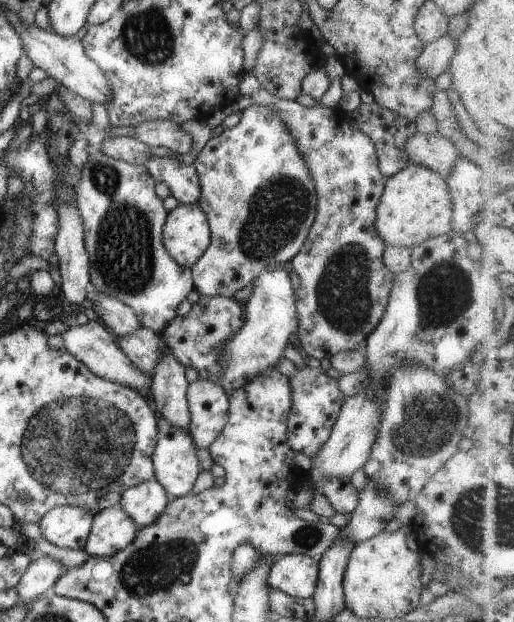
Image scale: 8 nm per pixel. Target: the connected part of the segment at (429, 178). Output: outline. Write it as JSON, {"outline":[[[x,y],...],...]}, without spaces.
{"outline":[[[412,163],[386,179],[377,204],[376,230],[388,245],[412,248],[453,230],[453,200],[446,177],[431,168]]]}

